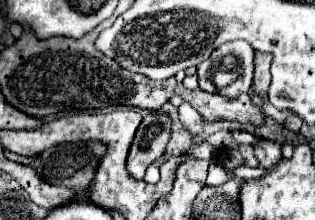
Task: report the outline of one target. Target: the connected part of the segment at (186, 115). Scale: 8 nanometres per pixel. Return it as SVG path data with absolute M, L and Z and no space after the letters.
M182 103L180 105L180 121L192 131L192 133L202 133L202 125L204 125L204 119L200 117L200 113L196 113L196 109L192 109L190 103Z

